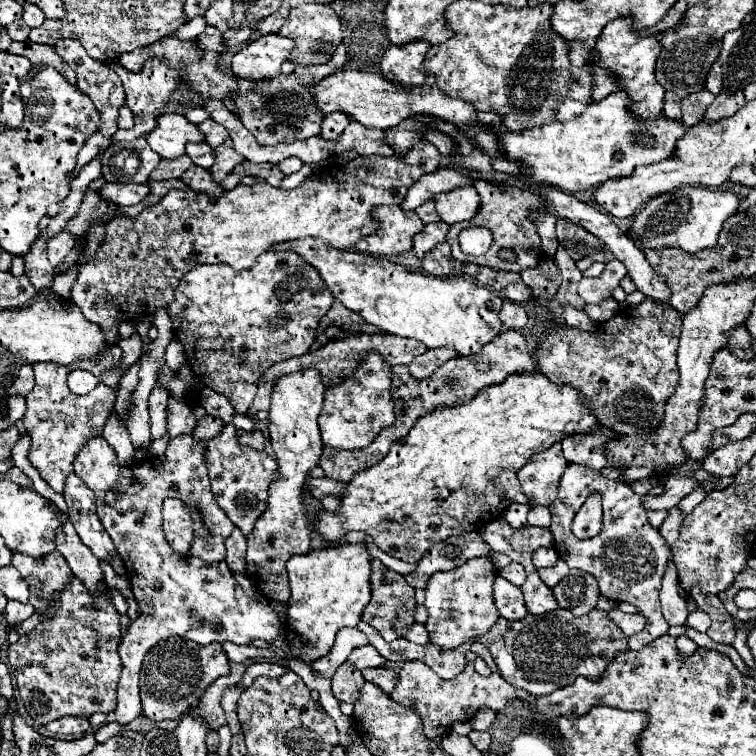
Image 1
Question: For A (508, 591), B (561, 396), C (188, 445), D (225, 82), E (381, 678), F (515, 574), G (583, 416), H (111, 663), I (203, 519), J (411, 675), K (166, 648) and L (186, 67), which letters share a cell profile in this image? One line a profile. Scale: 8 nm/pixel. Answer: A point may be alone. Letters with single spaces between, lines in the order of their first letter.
A
B G
C I
D L
E
F
H
J
K

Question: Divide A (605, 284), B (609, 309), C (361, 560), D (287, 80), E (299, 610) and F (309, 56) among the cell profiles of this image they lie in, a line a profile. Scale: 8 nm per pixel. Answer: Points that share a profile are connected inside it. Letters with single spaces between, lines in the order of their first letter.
A
B
C E
D
F

